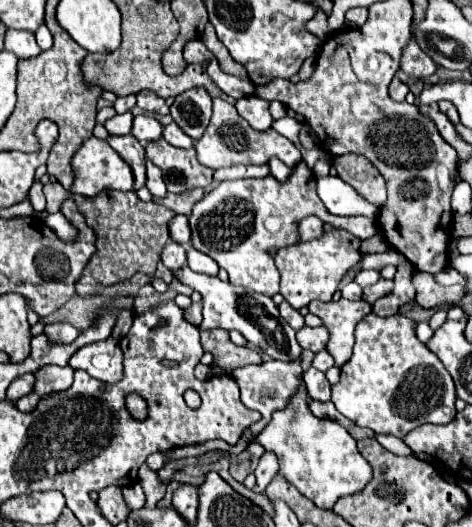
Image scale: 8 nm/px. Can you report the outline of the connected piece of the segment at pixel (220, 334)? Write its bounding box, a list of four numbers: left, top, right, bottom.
[201,330,261,370]

